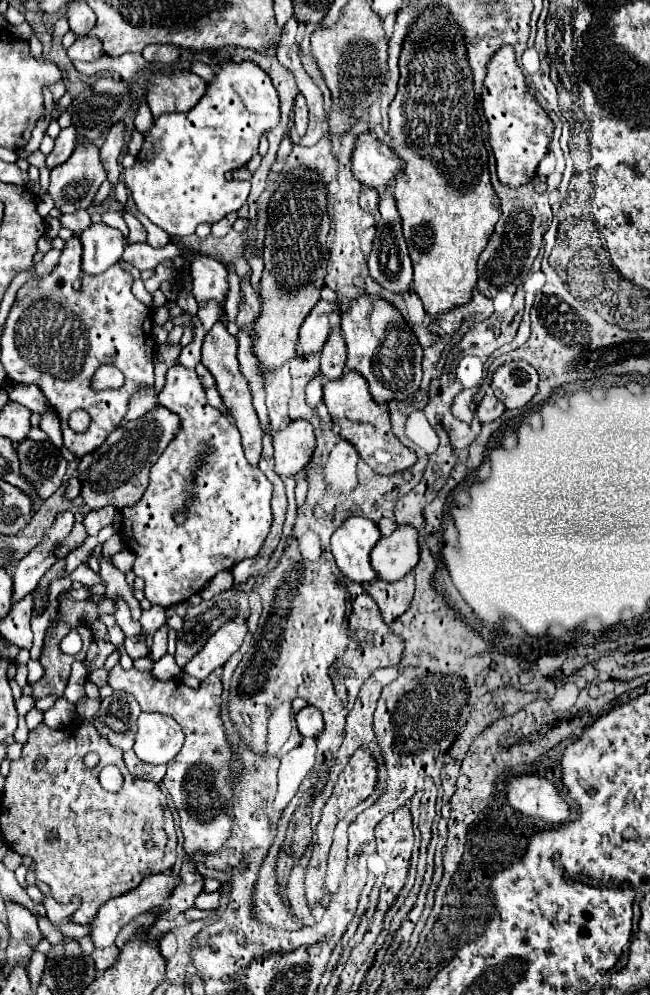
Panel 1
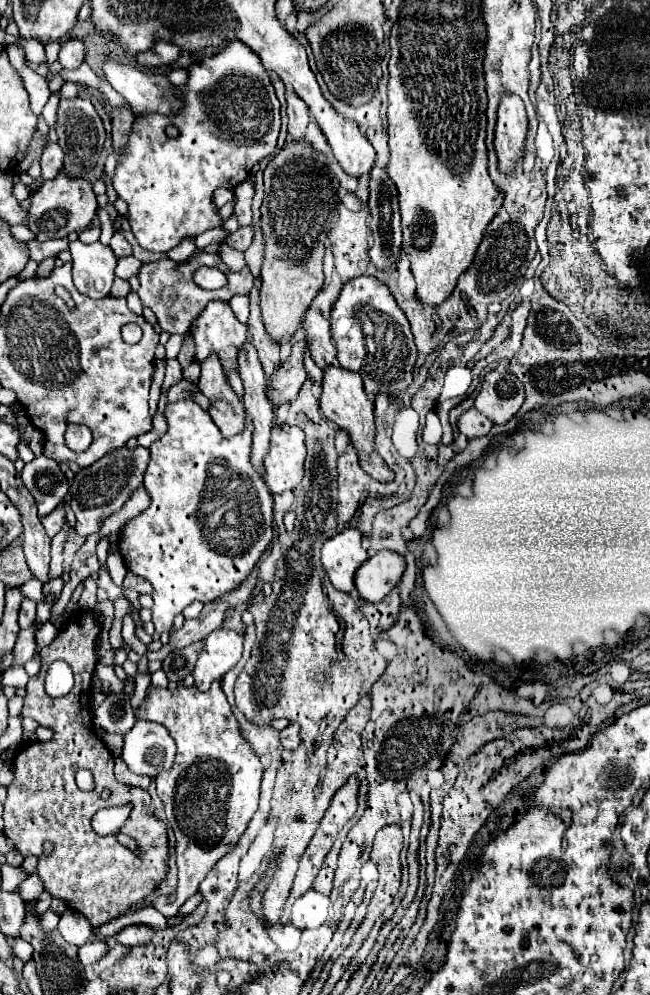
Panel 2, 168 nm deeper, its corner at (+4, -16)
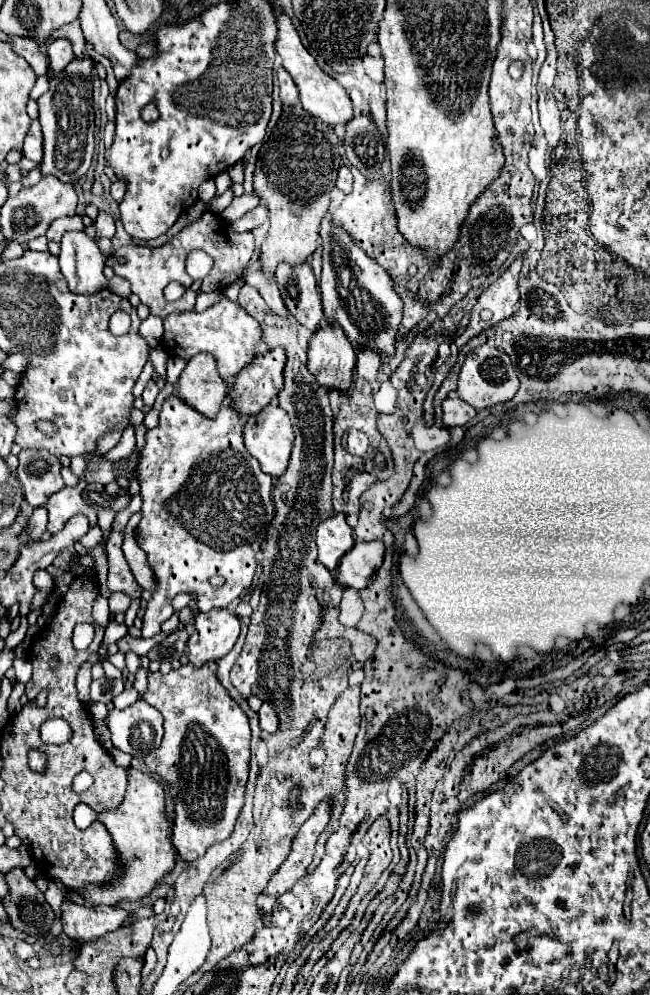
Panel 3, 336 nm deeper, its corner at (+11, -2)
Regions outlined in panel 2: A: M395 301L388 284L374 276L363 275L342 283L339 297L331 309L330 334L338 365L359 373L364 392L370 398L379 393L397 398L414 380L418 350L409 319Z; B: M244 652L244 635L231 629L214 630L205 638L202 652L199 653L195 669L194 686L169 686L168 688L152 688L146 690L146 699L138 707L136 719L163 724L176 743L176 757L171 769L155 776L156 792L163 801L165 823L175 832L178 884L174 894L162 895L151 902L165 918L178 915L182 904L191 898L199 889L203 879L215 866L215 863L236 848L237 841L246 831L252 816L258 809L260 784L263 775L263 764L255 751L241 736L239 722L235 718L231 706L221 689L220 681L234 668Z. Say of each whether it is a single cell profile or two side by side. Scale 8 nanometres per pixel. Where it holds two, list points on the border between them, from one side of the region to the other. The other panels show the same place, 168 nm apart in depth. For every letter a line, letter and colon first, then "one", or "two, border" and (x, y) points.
A: one
B: two, border (219, 681), (214, 680), (205, 691), (194, 687)

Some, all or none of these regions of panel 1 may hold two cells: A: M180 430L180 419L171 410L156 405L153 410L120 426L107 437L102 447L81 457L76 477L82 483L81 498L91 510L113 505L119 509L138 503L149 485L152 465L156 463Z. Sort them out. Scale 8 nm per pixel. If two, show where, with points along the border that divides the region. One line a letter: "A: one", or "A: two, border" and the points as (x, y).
A: one

